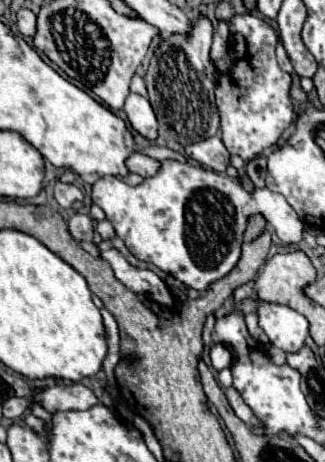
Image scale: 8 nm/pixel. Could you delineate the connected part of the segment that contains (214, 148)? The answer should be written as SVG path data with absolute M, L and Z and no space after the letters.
M212 136L212 138L200 140L200 142L188 144L188 146L184 146L184 152L190 160L194 160L206 168L212 168L216 172L224 172L228 166L228 158L230 158L230 152L226 150L220 136Z

